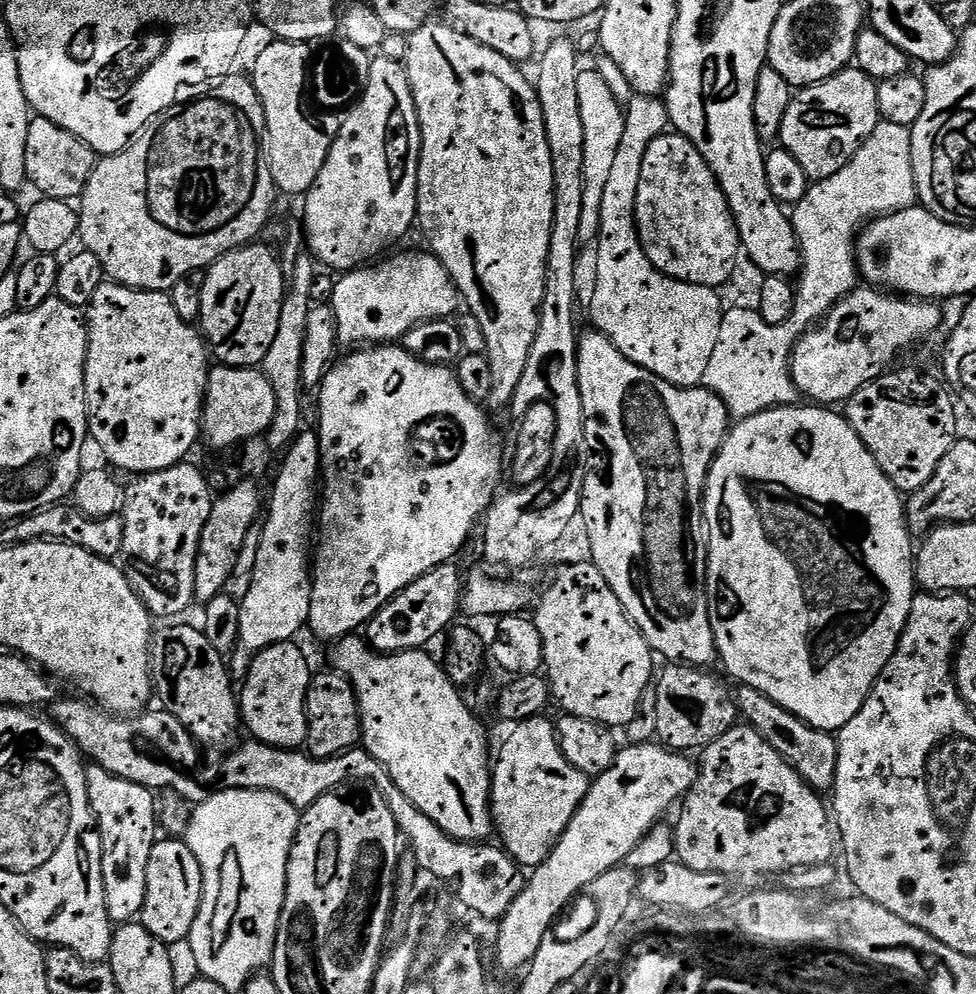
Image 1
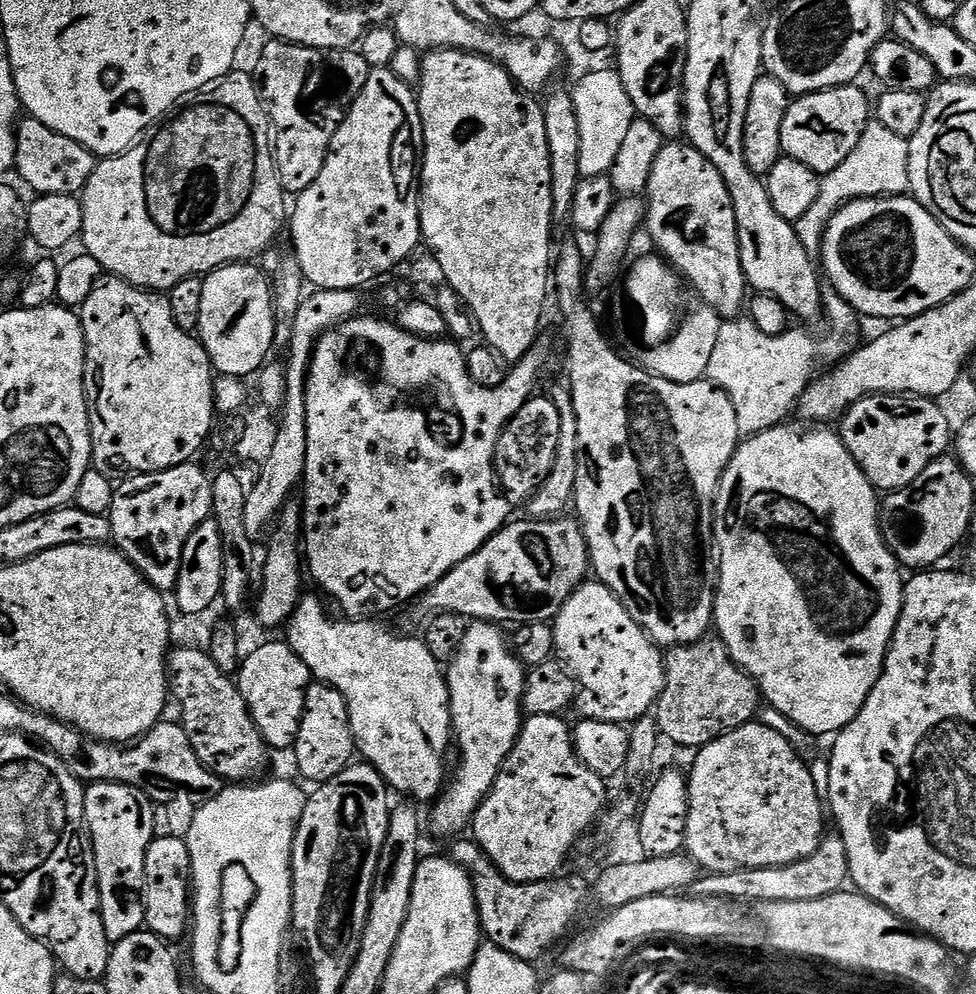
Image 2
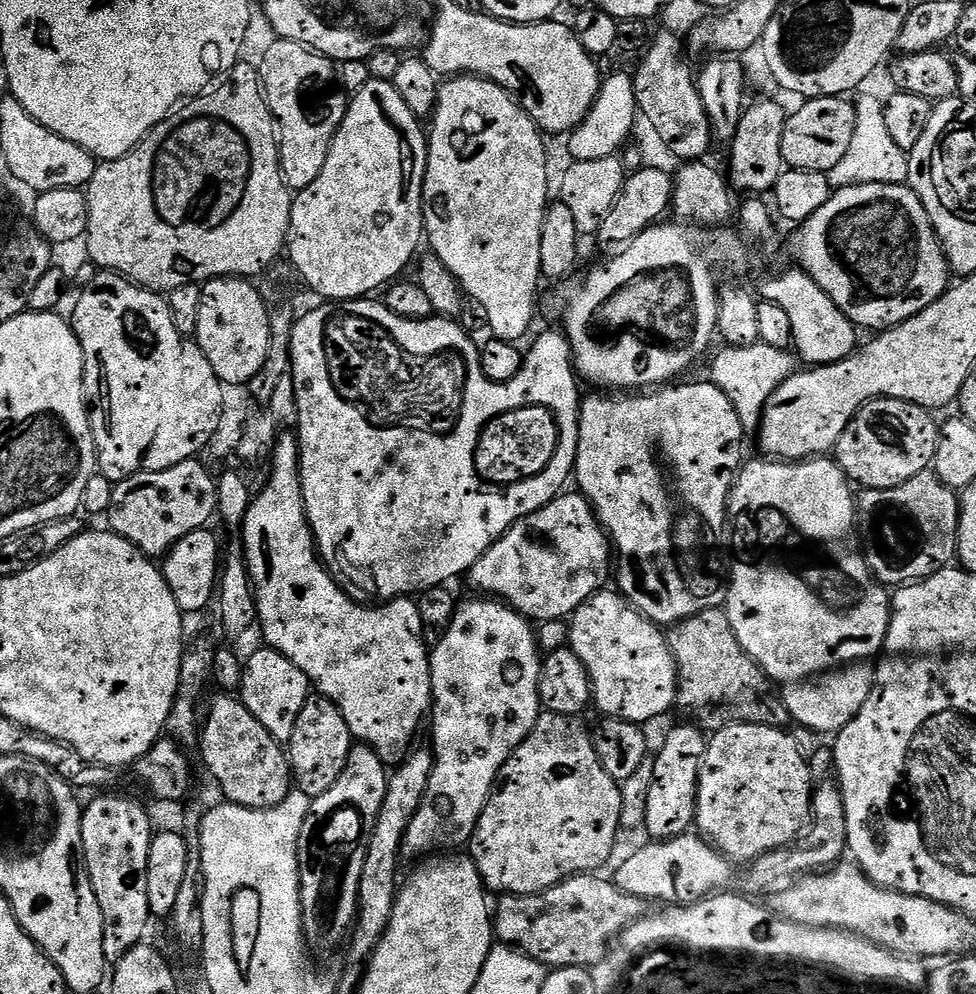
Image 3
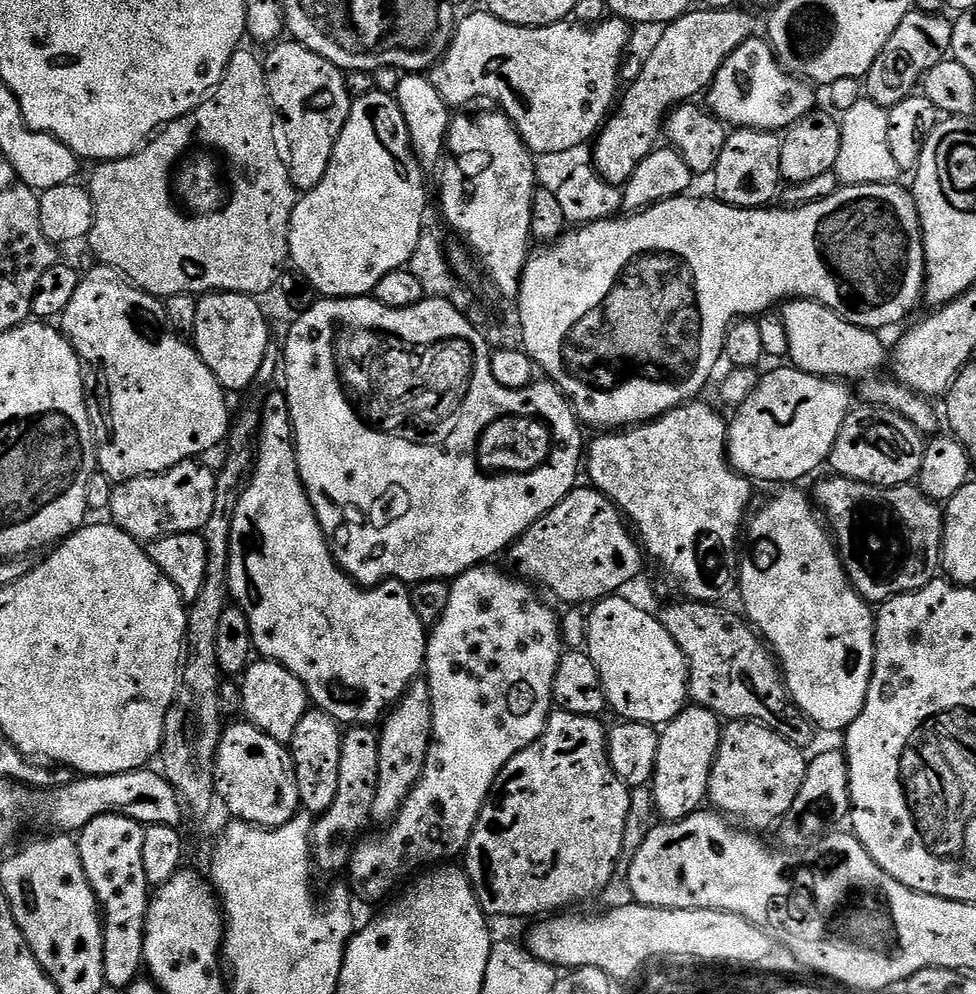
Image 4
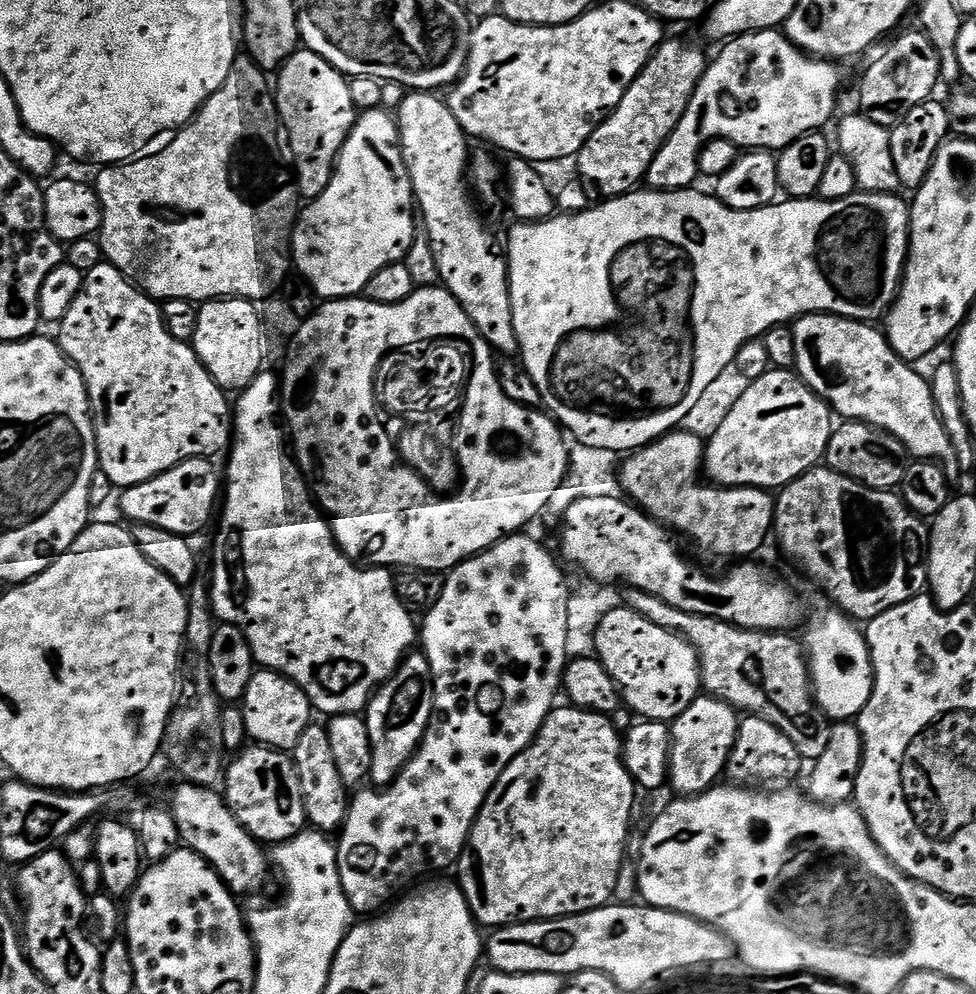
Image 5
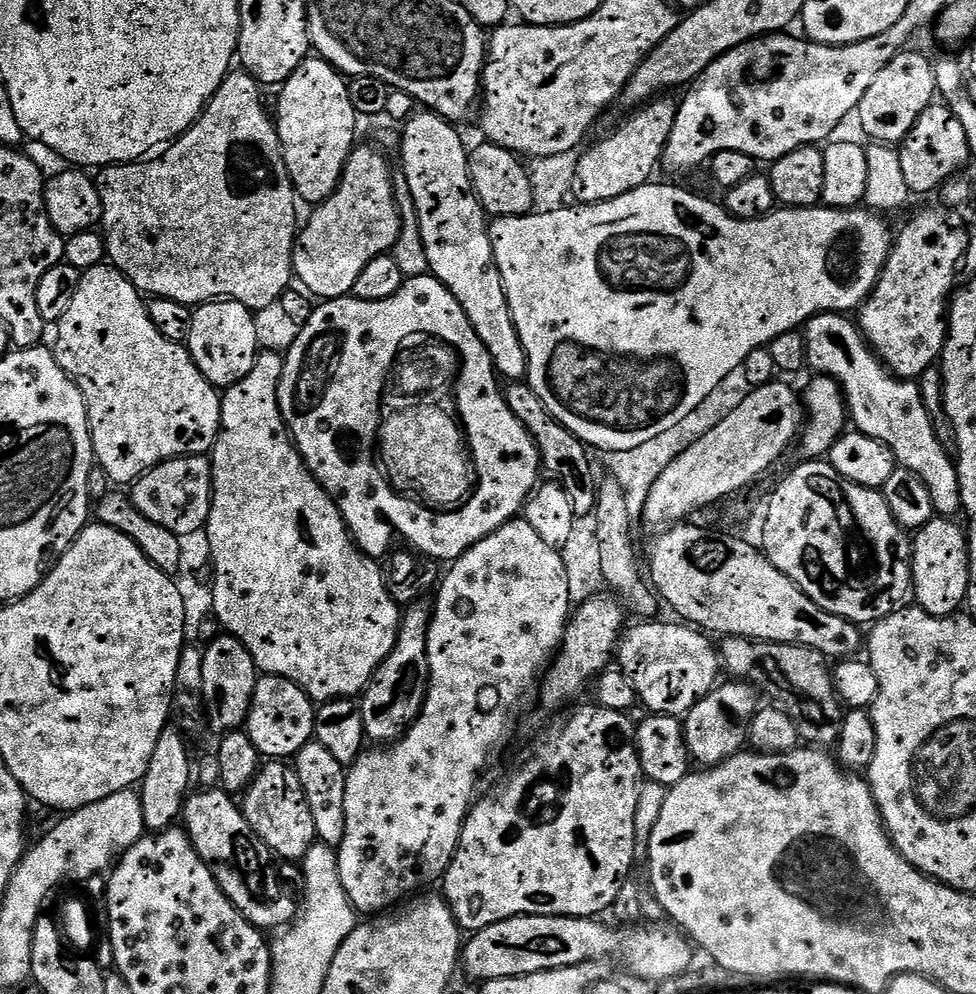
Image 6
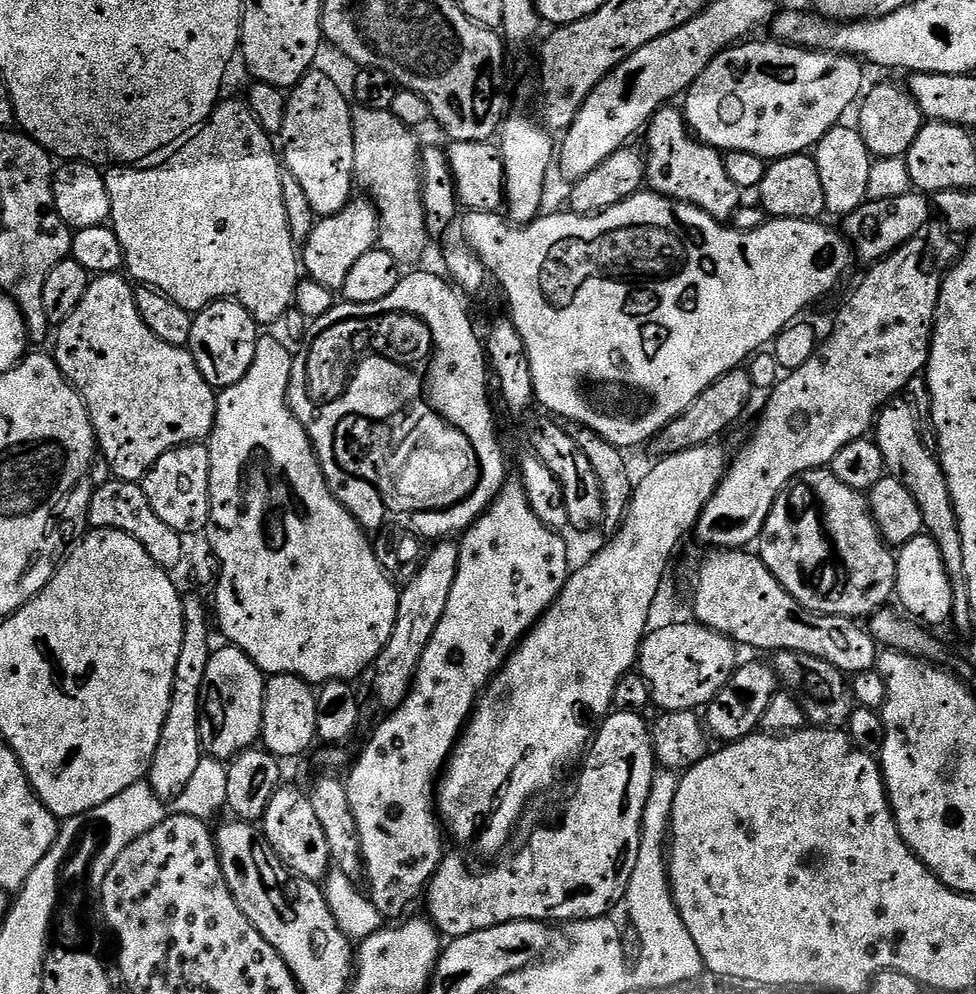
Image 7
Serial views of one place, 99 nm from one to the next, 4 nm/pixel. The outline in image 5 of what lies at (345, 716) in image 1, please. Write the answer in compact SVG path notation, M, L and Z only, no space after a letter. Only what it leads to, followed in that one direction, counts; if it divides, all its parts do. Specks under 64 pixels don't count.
M319 722L309 724L306 730L302 730L302 738L298 738L298 746L292 748L290 755L298 774L298 782L302 786L302 802L307 823L315 831L325 834L335 833L348 817L350 790L338 774L334 754L330 751L330 736L327 727Z

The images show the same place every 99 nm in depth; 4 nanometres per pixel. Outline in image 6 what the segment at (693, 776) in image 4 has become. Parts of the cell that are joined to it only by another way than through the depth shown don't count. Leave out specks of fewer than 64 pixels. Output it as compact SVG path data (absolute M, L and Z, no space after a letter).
M747 681L719 683L685 713L683 719L689 757L701 767L712 767L741 751L748 740L749 727L760 709L759 693Z

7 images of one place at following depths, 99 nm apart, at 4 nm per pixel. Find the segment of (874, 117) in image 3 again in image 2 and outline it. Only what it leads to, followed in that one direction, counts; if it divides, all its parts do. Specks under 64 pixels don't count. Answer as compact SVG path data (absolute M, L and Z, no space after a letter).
M873 119L866 126L862 138L858 138L858 146L850 150L846 162L833 172L823 173L818 199L814 206L802 214L802 218L794 221L794 227L802 246L808 252L819 253L820 243L824 241L824 229L828 227L830 218L837 210L850 200L874 198L875 196L902 196L909 191L910 182L910 150L905 137L892 133L882 122Z

